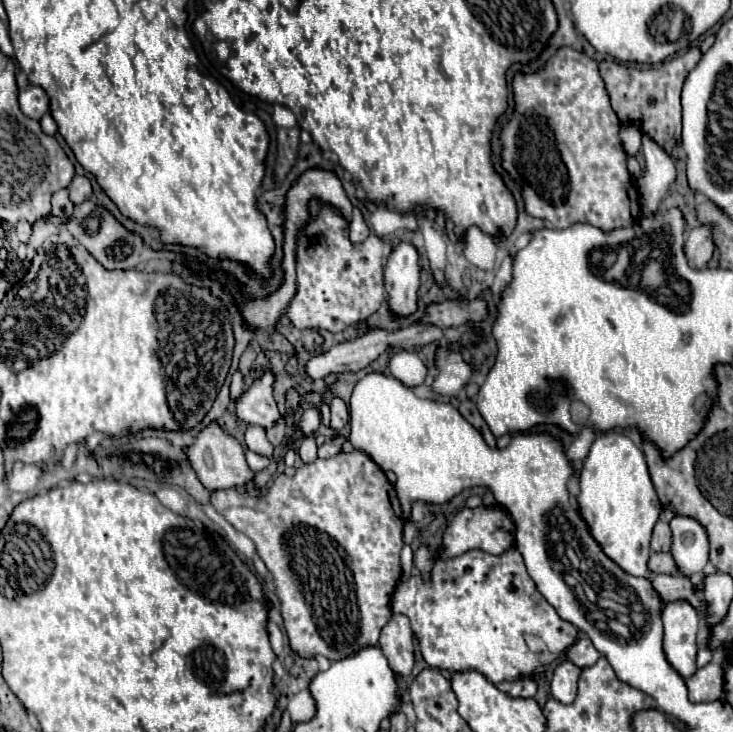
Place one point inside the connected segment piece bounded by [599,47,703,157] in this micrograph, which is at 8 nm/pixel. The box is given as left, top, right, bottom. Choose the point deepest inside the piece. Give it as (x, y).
(650, 98)

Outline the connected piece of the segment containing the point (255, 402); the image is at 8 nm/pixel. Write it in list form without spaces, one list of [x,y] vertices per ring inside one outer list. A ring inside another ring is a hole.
[[[265,369],[251,383],[251,387],[233,401],[235,417],[245,423],[271,427],[281,417],[281,413],[277,411],[277,403],[273,399],[273,383],[275,383],[275,373],[271,369]]]

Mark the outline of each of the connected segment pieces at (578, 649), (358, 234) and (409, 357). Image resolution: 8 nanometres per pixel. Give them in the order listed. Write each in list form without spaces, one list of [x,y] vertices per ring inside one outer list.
[[[581,637],[577,639],[567,651],[565,651],[565,657],[577,665],[577,667],[589,667],[593,665],[597,659],[599,659],[599,651],[593,647],[593,643],[589,643],[589,637]]]
[[[355,207],[353,217],[351,217],[351,233],[349,233],[349,237],[353,239],[353,243],[361,243],[361,241],[367,239],[367,235],[369,235],[369,227],[367,227],[361,211]]]
[[[397,351],[389,361],[389,371],[407,387],[423,385],[427,377],[427,367],[423,365],[415,351]]]

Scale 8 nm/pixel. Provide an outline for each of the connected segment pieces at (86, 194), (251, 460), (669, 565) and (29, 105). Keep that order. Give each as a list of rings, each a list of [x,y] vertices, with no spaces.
[[[75,175],[75,179],[69,183],[67,189],[69,189],[69,197],[75,205],[91,197],[91,181],[83,175]]]
[[[247,451],[247,465],[253,469],[253,471],[261,471],[269,465],[269,459],[263,457],[263,455],[257,455],[253,451]]]
[[[651,553],[647,567],[649,567],[651,573],[669,573],[669,575],[677,573],[679,575],[679,571],[673,563],[673,557],[669,553]]]
[[[29,87],[19,93],[21,111],[31,119],[41,119],[49,113],[49,97],[41,87]]]

